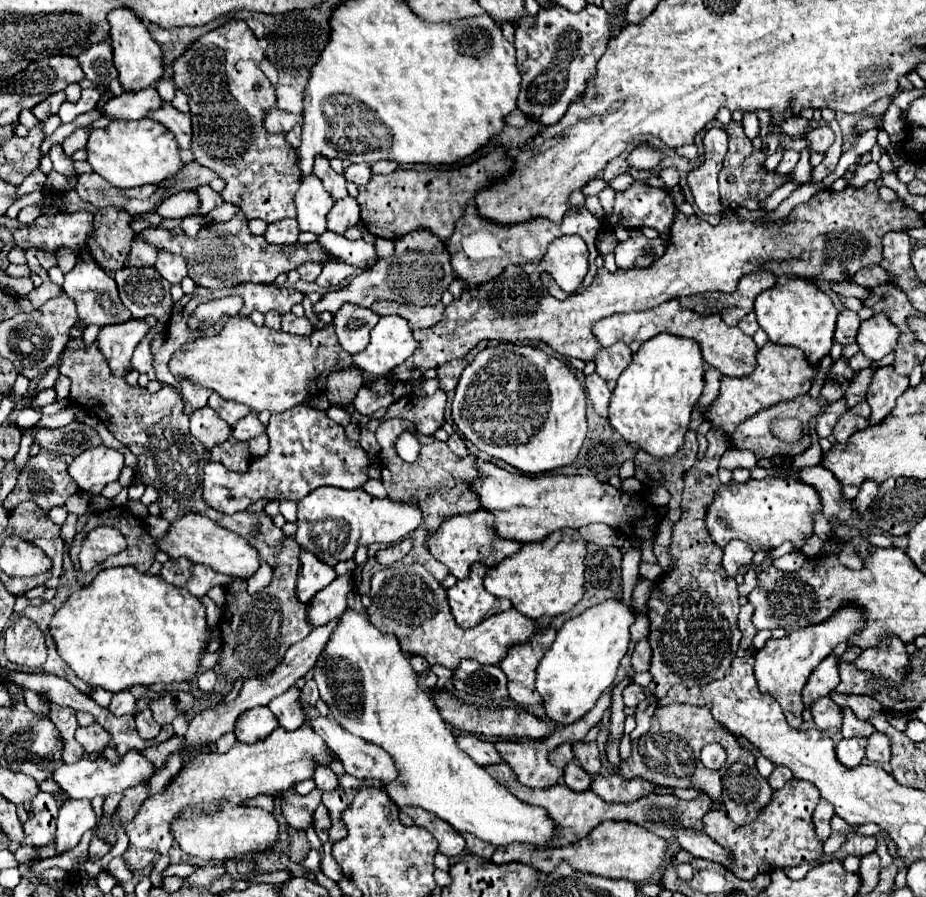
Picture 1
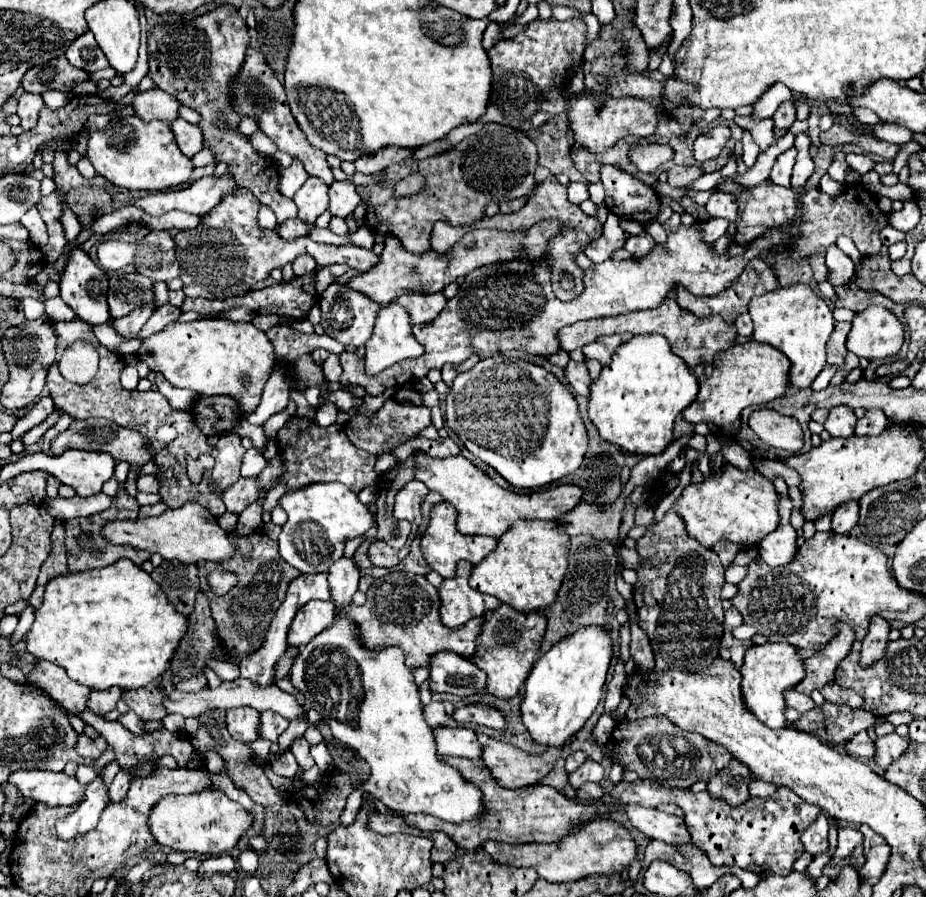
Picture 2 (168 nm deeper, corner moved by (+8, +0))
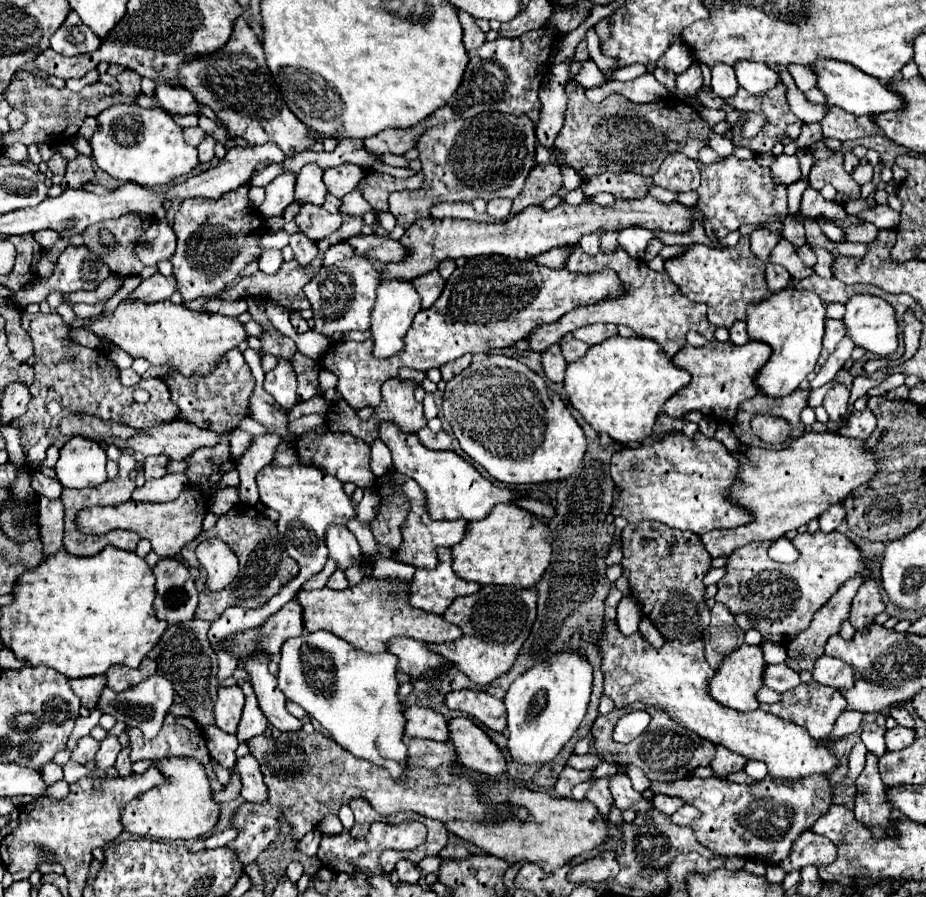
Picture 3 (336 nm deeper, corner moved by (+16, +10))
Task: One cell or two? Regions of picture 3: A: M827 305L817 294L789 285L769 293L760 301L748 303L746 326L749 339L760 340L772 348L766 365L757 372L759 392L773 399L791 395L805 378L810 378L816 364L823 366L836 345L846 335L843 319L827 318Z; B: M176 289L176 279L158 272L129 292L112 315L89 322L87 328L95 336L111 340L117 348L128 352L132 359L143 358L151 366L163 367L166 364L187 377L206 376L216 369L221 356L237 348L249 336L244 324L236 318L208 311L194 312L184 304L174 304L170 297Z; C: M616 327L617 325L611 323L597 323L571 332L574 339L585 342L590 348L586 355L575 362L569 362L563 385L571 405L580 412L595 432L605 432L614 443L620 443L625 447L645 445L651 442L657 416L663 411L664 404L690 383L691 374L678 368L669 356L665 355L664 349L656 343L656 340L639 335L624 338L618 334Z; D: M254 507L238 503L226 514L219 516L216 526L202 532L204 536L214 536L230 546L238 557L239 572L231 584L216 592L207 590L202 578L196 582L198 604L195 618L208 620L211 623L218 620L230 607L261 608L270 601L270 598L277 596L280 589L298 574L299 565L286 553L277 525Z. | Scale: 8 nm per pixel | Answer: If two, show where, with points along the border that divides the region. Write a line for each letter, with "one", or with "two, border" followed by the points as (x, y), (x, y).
A: two, border (827, 318), (824, 321), (822, 349), (817, 357), (817, 363)
B: two, border (169, 299), (166, 298), (154, 303), (147, 303), (143, 300), (123, 302)
C: two, border (617, 334), (607, 337), (590, 347)
D: one

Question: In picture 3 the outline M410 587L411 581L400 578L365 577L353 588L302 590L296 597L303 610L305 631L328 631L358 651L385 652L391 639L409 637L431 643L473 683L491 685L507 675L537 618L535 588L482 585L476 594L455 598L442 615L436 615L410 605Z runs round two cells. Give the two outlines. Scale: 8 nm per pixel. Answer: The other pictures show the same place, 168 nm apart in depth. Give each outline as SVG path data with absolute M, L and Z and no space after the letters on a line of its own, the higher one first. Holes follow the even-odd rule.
M365 577L353 588L339 591L327 587L302 590L297 592L296 597L303 610L305 631L328 631L361 652L388 651L388 641L397 637L409 637L431 644L463 638L463 630L454 623L448 623L442 615L427 614L424 610L411 606L410 587L411 581L400 578Z
M482 585L476 594L455 598L450 607L442 613L444 620L454 623L463 630L463 638L444 642L433 643L433 647L440 652L441 656L454 663L455 667L476 684L493 684L498 678L507 675L513 664L516 663L520 649L529 634L537 618L537 591L535 588L516 588L514 586Z

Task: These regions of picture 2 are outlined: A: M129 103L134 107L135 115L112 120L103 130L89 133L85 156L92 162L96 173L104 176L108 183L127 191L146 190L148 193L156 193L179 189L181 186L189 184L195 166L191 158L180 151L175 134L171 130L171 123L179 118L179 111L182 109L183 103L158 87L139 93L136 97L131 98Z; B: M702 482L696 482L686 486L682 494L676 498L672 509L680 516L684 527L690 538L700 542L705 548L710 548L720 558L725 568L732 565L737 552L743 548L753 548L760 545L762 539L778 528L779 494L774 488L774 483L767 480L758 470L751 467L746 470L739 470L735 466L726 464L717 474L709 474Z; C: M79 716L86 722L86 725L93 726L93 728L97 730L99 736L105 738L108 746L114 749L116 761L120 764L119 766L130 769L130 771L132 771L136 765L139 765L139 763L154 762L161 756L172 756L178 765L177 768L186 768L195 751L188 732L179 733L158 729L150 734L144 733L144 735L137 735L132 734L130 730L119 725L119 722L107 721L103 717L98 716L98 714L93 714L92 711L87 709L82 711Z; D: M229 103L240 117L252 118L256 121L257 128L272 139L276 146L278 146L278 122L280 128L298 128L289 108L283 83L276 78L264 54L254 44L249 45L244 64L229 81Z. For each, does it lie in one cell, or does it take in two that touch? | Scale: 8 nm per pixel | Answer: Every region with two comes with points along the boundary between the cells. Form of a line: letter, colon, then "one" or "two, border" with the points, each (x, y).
A: two, border (135, 115), (145, 121), (161, 120), (170, 125)
B: two, border (741, 546), (734, 541), (722, 539), (710, 548)
C: one
D: one

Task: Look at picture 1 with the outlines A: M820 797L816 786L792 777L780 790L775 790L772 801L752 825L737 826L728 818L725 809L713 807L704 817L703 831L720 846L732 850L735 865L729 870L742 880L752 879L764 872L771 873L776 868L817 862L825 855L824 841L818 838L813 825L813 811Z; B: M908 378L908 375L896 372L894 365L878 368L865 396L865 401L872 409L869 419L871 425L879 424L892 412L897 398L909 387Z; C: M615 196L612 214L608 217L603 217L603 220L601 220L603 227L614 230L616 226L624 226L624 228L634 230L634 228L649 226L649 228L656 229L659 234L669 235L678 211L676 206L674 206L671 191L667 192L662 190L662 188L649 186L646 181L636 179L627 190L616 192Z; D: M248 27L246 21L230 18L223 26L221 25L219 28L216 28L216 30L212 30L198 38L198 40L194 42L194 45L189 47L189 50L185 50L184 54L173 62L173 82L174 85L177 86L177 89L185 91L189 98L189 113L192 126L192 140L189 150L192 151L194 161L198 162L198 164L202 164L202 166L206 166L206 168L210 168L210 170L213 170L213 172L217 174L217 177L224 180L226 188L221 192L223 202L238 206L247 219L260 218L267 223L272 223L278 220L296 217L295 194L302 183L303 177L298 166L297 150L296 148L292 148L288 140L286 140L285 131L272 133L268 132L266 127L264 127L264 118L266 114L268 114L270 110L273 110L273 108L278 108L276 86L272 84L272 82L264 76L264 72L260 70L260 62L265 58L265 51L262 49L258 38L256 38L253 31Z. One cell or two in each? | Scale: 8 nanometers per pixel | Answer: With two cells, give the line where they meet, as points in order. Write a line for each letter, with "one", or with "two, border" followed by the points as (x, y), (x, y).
A: one
B: one
C: one
D: one

